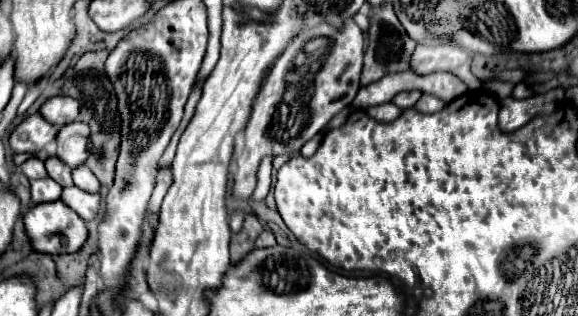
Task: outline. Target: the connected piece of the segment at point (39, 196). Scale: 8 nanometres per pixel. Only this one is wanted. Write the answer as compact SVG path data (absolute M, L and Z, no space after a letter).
M51 177L31 181L31 199L33 203L47 203L47 201L57 201L61 197L61 185L55 183Z

